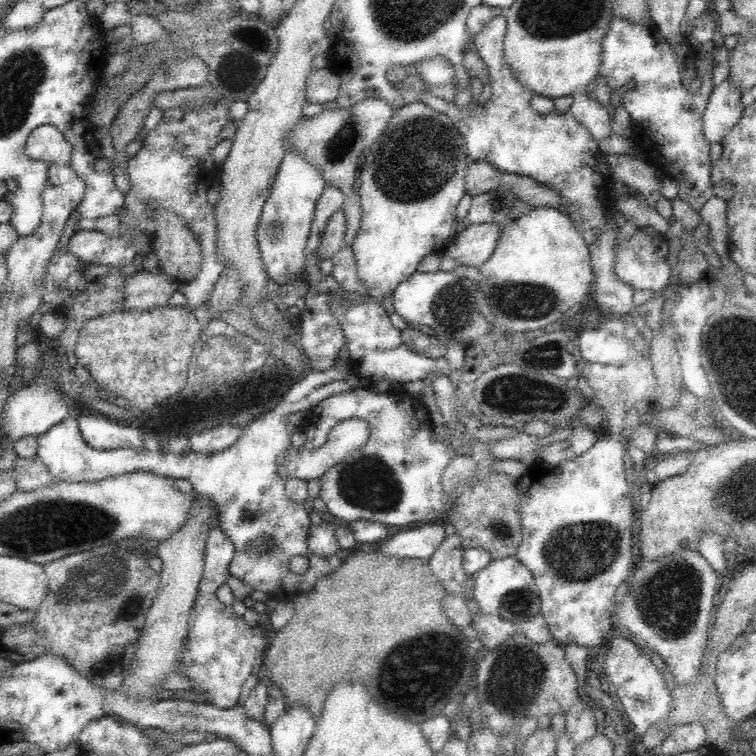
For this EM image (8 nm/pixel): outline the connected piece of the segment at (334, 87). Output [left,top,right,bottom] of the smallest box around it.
[306,66,340,103]

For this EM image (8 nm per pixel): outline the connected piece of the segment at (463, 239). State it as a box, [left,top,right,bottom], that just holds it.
[440,222,503,268]

